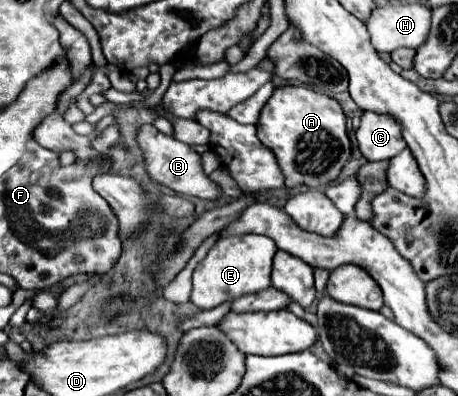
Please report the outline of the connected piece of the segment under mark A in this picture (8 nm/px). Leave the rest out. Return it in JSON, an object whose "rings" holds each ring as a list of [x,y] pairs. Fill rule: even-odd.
{"rings":[[[283,85],[273,91],[261,109],[257,137],[275,153],[287,187],[325,187],[337,179],[351,155],[351,141],[345,131],[345,115],[341,105],[323,93],[297,85]]]}

